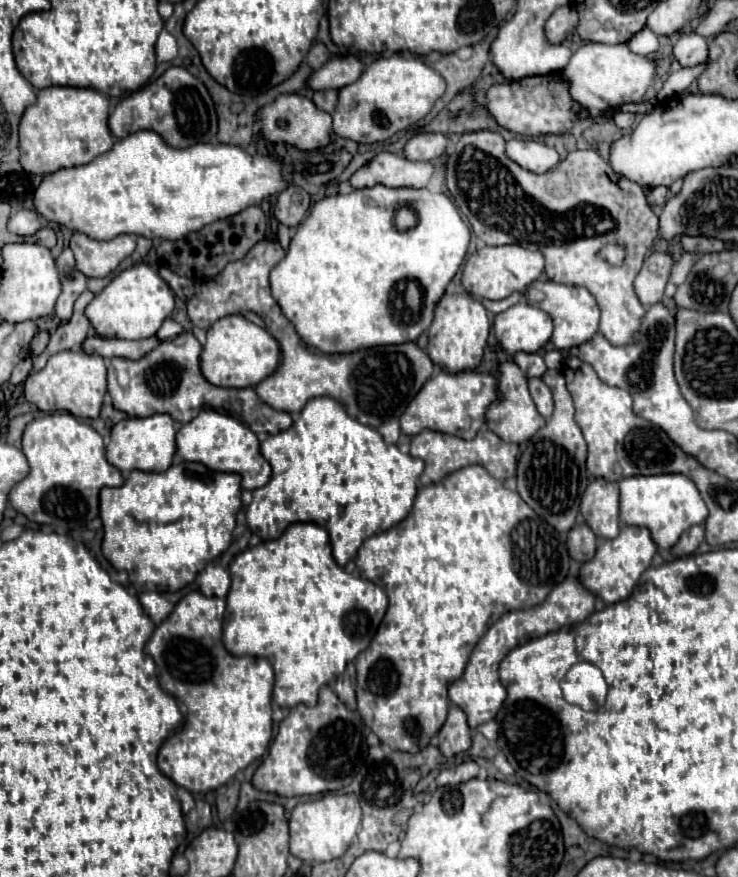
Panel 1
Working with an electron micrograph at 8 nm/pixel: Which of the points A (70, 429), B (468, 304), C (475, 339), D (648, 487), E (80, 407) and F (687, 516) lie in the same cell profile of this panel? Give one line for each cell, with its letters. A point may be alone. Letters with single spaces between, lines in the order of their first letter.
A
B C
D F
E

